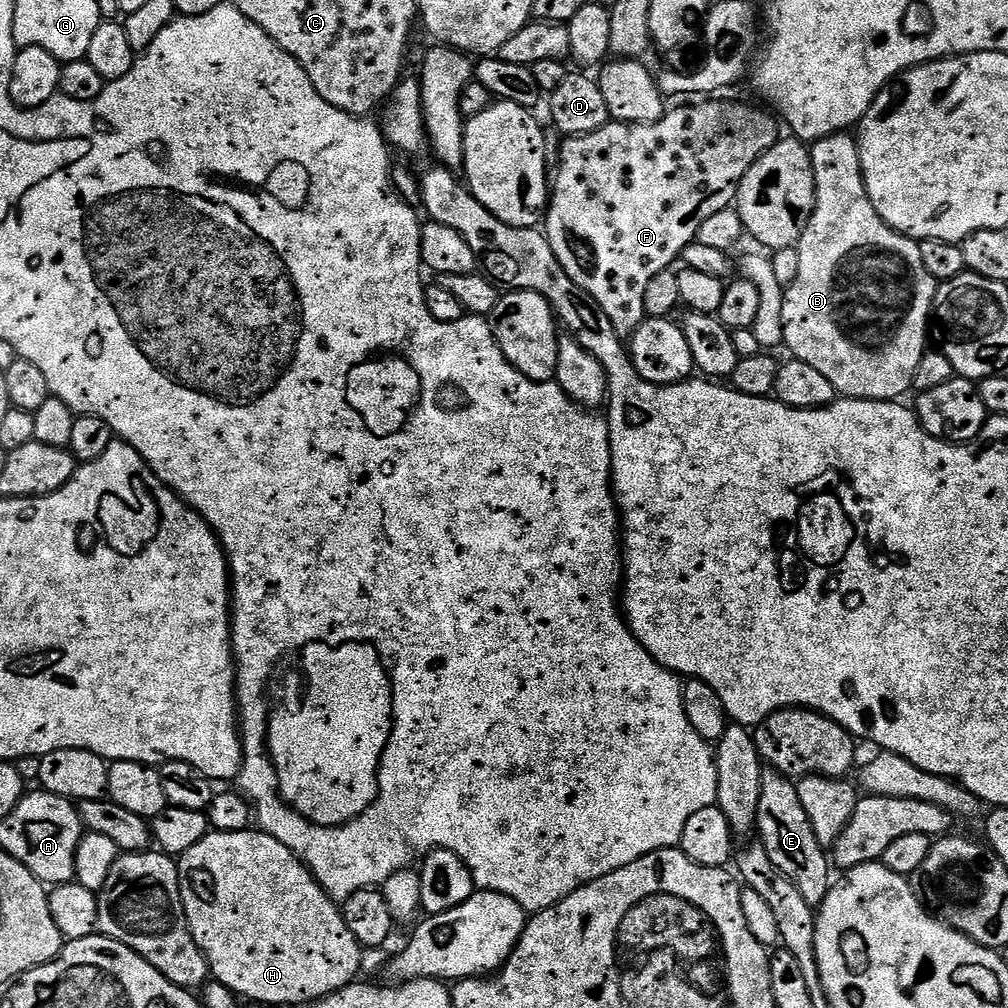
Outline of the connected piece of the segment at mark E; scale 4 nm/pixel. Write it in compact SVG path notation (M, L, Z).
M765 771L762 778L756 832L770 862L774 862L774 866L778 866L778 870L782 870L782 874L786 874L786 878L790 878L790 882L798 886L802 898L806 898L806 902L813 906L823 903L830 887L829 853L818 842L818 838L814 838L814 826L810 826L810 818L806 818L806 810L802 810L796 784L778 771Z

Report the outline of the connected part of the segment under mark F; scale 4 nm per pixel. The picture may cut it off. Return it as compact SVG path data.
M704 98L699 102L685 103L688 104L685 108L676 108L673 112L672 109L665 111L661 120L655 120L649 124L609 122L606 126L602 126L590 134L570 136L563 141L565 143L564 157L560 160L560 169L557 172L555 169L554 179L550 184L550 203L546 209L546 224L548 220L546 235L562 270L566 270L568 277L579 288L586 290L586 294L590 294L594 298L594 302L598 302L598 306L602 306L602 310L606 310L606 318L610 318L610 322L614 322L616 332L622 338L631 337L637 326L646 319L644 314L646 286L649 284L650 278L654 278L654 274L662 274L662 270L672 268L675 260L677 263L683 257L684 251L694 243L702 222L706 222L706 218L710 218L710 214L718 214L718 210L729 207L735 201L736 191L739 190L742 178L750 170L750 166L754 166L757 158L766 154L766 150L773 148L777 140L781 139L781 125L775 115L767 116L762 109L751 108L748 104L739 104L736 100L720 99L724 98Z

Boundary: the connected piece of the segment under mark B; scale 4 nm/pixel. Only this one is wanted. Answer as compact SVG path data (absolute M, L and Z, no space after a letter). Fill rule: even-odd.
M838 130L832 136L823 136L821 140L811 141L812 169L814 170L814 182L816 183L816 208L812 211L803 234L800 235L798 245L798 278L794 278L792 284L784 290L782 302L782 330L784 331L785 349L789 348L795 359L806 362L806 366L814 366L814 370L820 371L830 386L841 397L849 400L895 400L904 398L907 392L913 391L914 370L918 370L918 362L922 362L924 353L929 347L928 328L930 332L930 317L932 303L936 297L938 281L926 274L926 266L922 263L922 254L917 241L911 236L903 236L895 232L885 220L874 210L874 202L870 202L870 194L864 185L864 175L860 169L860 151L856 145L856 136L847 131Z

